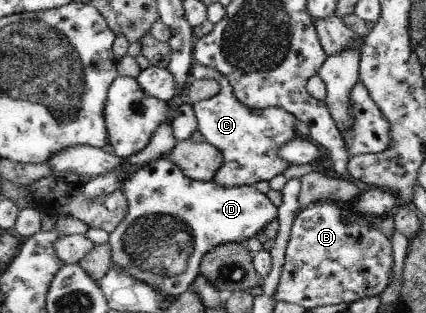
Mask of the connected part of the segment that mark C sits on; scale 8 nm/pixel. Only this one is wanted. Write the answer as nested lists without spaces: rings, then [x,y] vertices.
[[[195,62],[192,63],[190,79],[196,78],[214,78],[217,81],[218,91],[207,100],[201,100],[201,102],[195,102],[190,104],[193,108],[193,114],[195,114],[195,120],[197,124],[197,130],[199,134],[205,138],[205,140],[217,148],[221,152],[221,166],[213,174],[211,182],[217,184],[219,188],[235,188],[238,186],[251,186],[260,180],[271,180],[273,176],[282,174],[282,172],[288,168],[289,164],[285,160],[281,160],[281,156],[277,156],[277,152],[281,150],[283,144],[287,144],[291,138],[295,138],[295,117],[289,112],[285,112],[283,108],[277,107],[265,107],[261,110],[253,110],[253,108],[247,108],[245,104],[238,102],[237,98],[233,96],[232,88],[229,86],[227,79],[217,70],[203,66]]]

